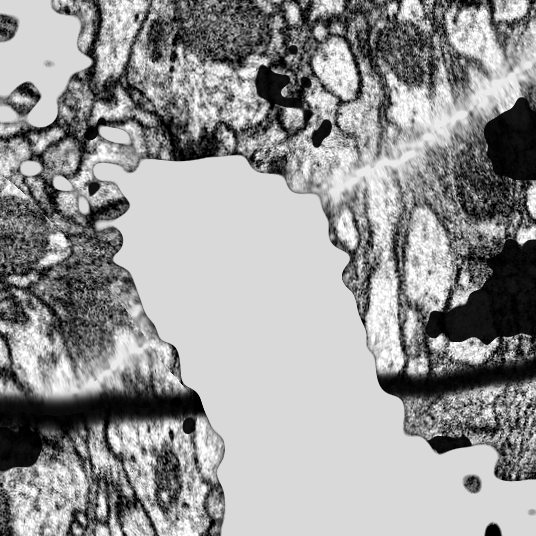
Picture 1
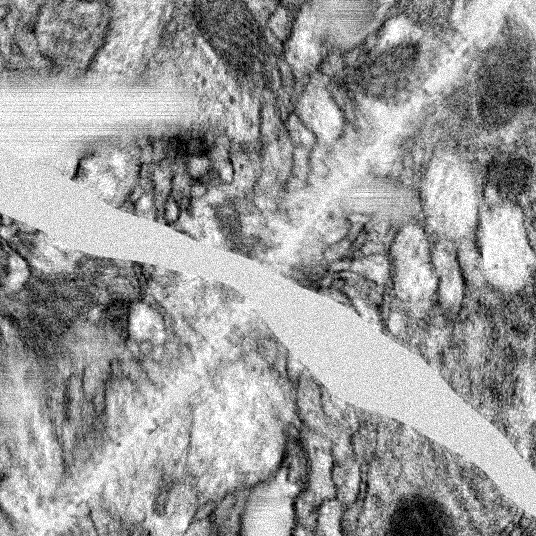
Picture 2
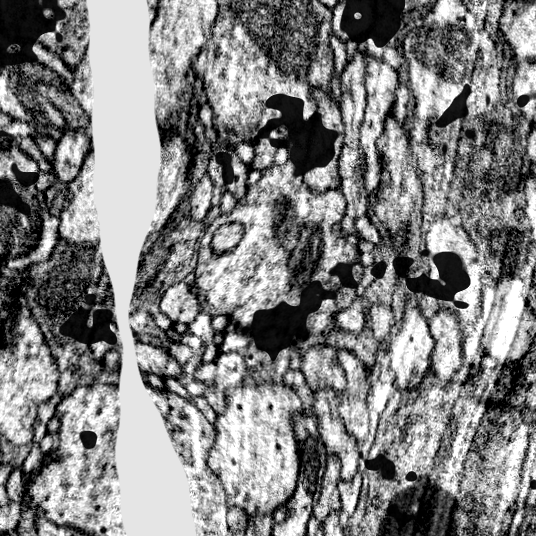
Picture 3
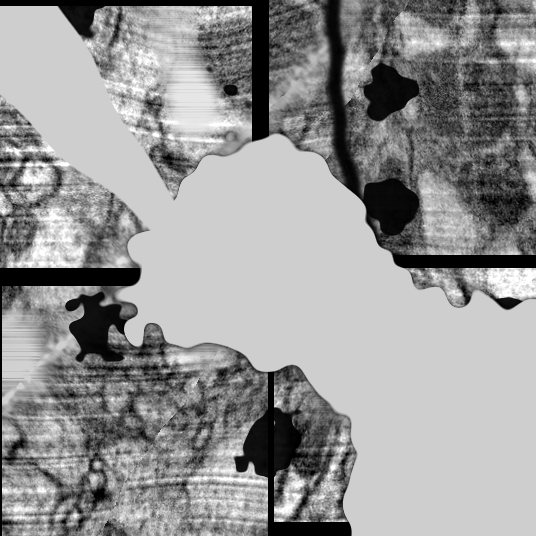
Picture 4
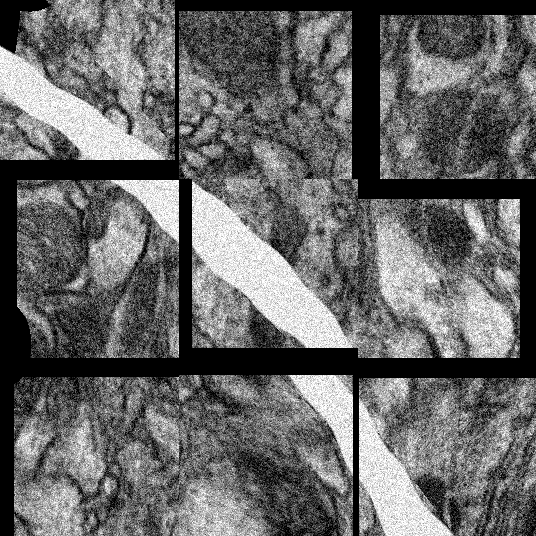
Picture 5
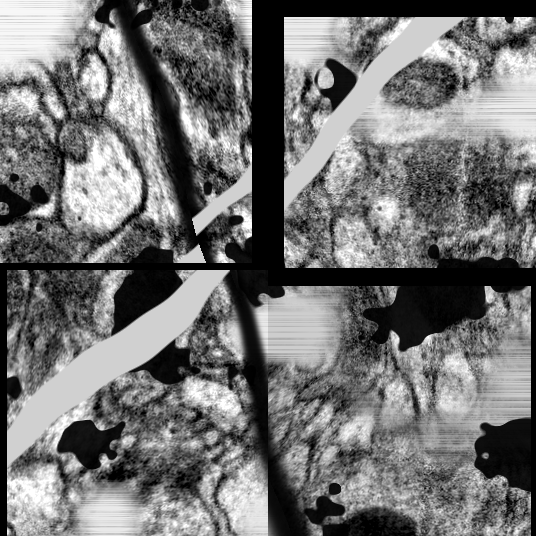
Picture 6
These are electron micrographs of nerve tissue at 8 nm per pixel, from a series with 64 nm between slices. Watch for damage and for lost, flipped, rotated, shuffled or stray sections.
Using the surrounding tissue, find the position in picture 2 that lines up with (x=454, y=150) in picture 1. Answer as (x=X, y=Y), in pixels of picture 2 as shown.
(x=477, y=73)

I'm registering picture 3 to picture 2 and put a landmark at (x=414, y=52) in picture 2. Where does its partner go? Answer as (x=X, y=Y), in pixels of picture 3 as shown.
(x=467, y=38)

